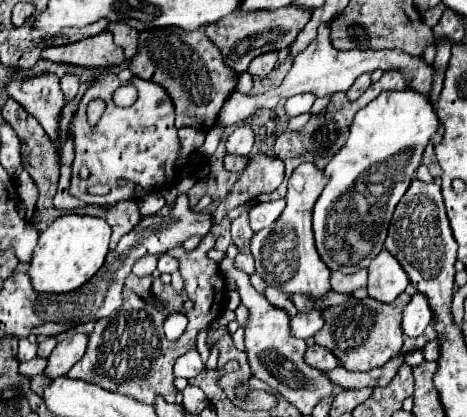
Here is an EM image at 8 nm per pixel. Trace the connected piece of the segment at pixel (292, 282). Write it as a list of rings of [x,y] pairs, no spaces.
[[[302,163],[300,167],[296,167],[288,181],[284,213],[268,229],[254,233],[250,241],[250,251],[256,259],[256,273],[270,287],[280,289],[288,295],[302,293],[308,295],[312,301],[320,301],[332,291],[330,269],[324,265],[324,261],[320,261],[312,233],[312,205],[320,197],[326,183],[328,175],[324,173],[324,169],[316,169],[316,165],[312,163]]]

